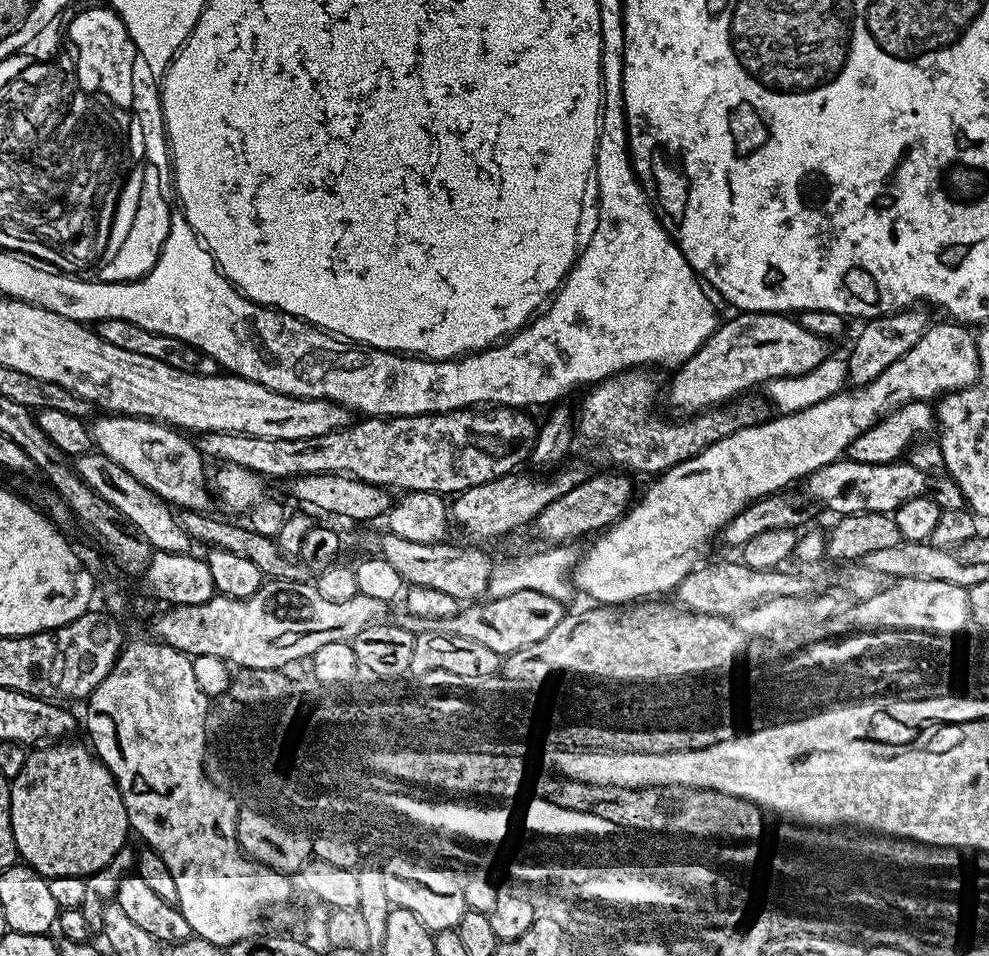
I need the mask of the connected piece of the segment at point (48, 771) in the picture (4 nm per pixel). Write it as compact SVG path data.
M52 742L28 752L22 770L10 780L10 822L19 859L29 868L45 878L88 878L91 872L106 867L119 854L124 839L130 836L130 825L122 794L108 767L85 745L84 749L80 744L66 743Z

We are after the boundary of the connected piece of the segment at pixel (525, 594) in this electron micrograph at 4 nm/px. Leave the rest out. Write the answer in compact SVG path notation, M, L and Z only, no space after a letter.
M520 590L506 597L494 597L483 602L472 602L461 607L454 616L440 618L435 621L434 628L438 632L447 632L449 636L471 638L474 642L482 642L489 650L494 650L502 658L507 658L512 652L542 642L558 622L566 614L563 603L536 590Z

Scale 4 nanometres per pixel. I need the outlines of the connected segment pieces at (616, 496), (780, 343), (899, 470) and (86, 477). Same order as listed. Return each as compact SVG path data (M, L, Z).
M608 470L601 476L589 475L570 494L562 494L537 514L534 529L544 542L567 542L583 538L587 532L597 533L616 523L630 507L632 484L629 473L624 470Z
M740 312L736 317L724 321L714 334L695 352L690 359L675 369L672 381L668 384L668 404L677 408L680 414L695 414L725 403L730 396L736 395L754 384L763 385L778 377L800 376L816 369L829 355L827 341L821 336L802 330L800 324L783 313Z
M847 458L814 470L806 477L806 492L818 505L825 504L830 511L840 516L859 512L895 513L904 500L915 496L928 496L940 503L941 509L964 508L965 501L958 486L947 474L928 475L910 462L890 464L863 464Z
M89 450L75 457L74 467L82 482L86 482L90 490L102 494L102 498L106 498L106 502L110 502L114 510L118 510L120 515L126 517L144 535L146 542L155 551L187 552L193 547L194 541L181 526L173 505L154 494L154 490L150 490L142 482L138 482L138 478L134 478L134 474L129 474L125 468L118 466L118 462L113 462L106 454Z

